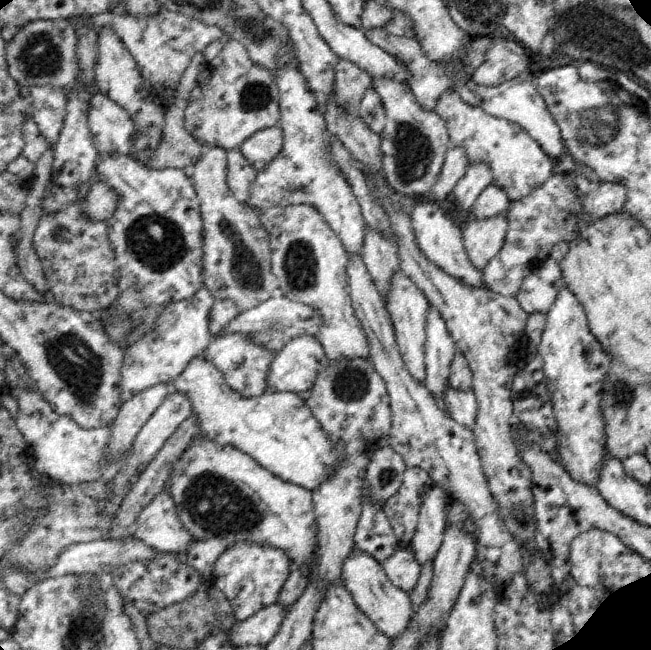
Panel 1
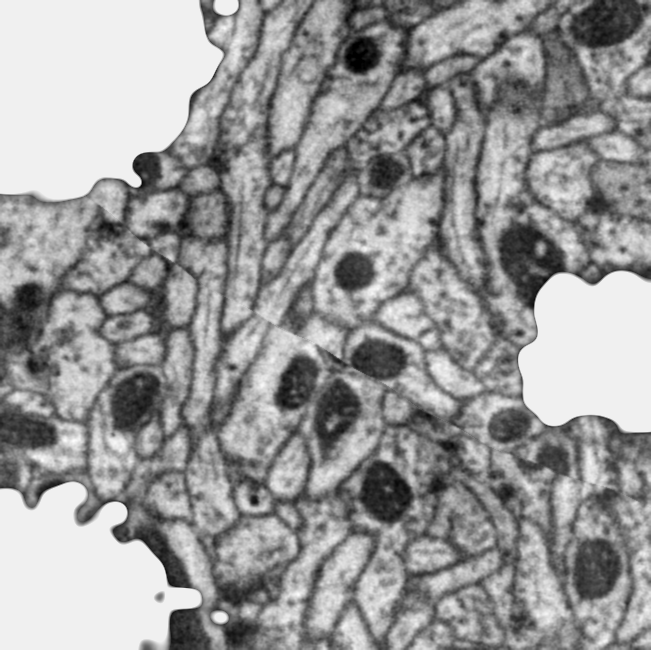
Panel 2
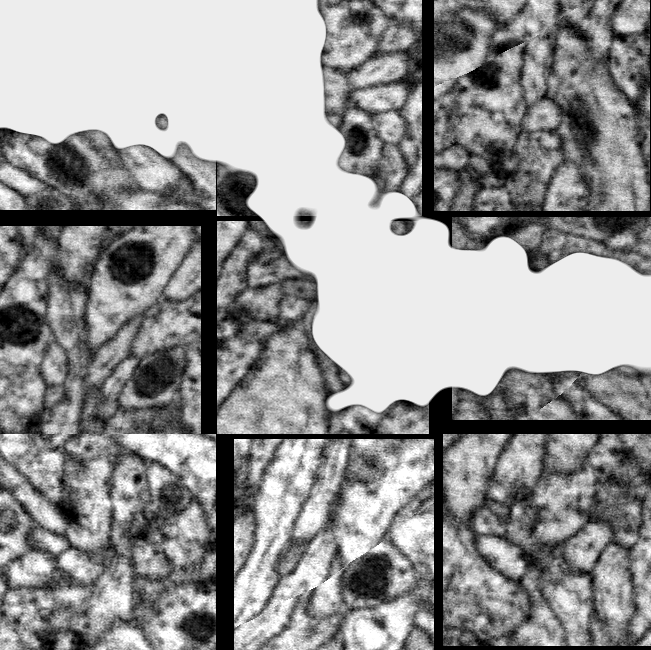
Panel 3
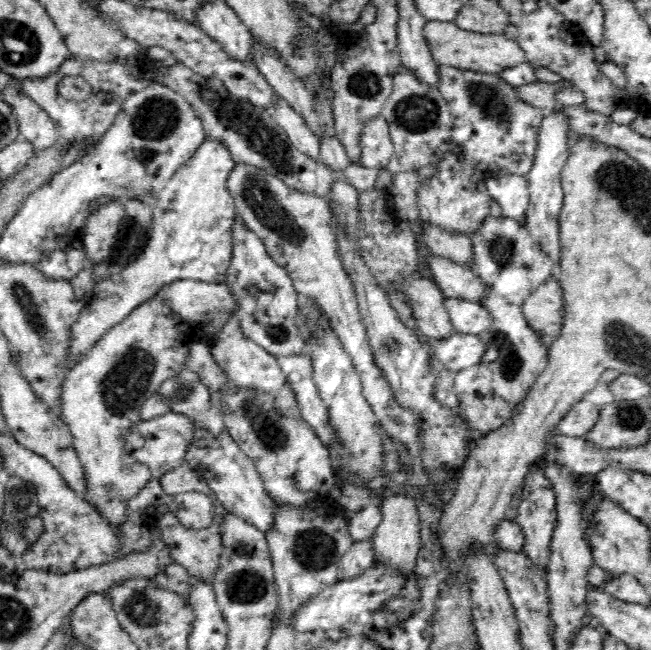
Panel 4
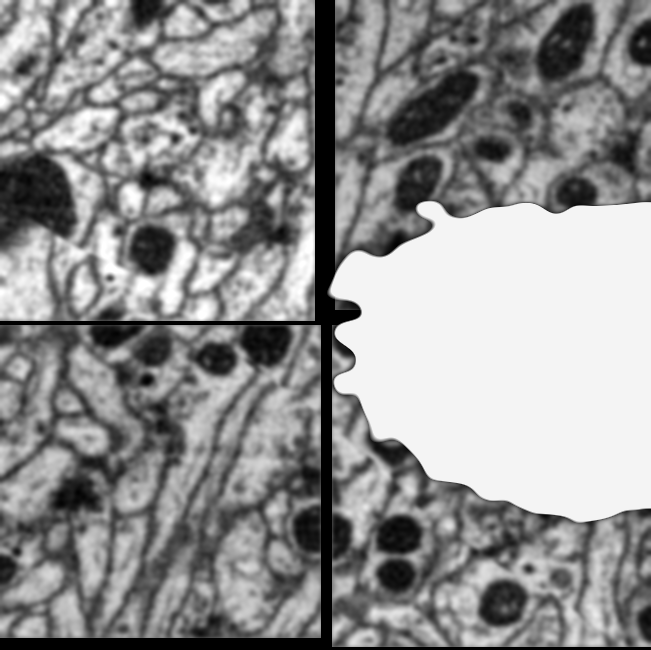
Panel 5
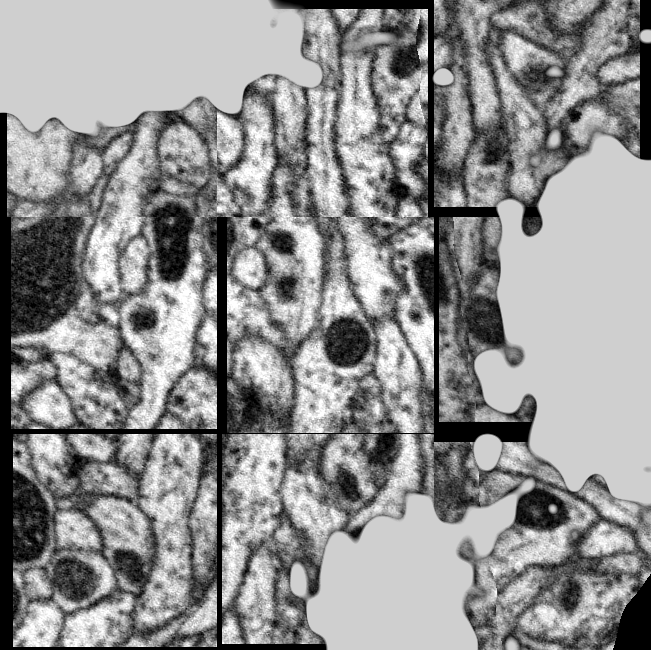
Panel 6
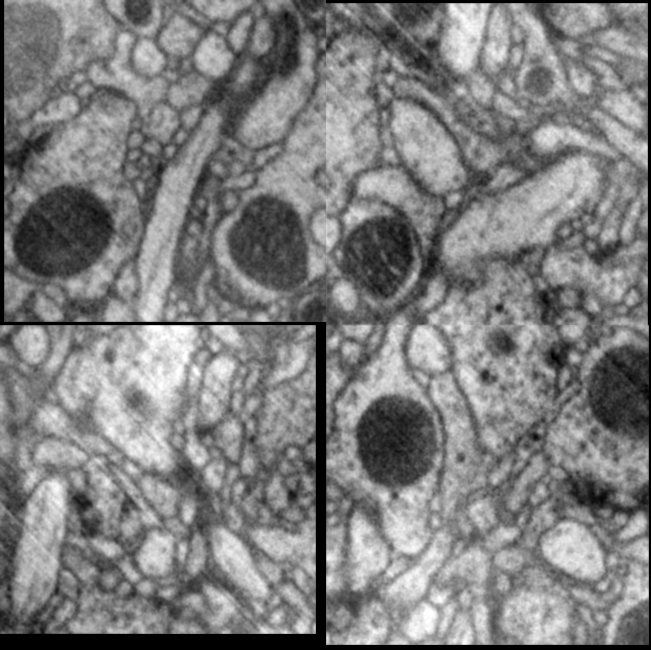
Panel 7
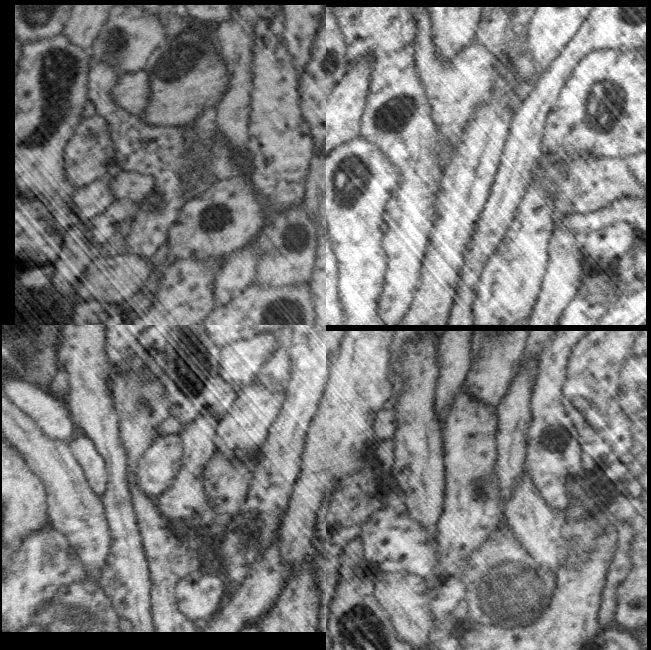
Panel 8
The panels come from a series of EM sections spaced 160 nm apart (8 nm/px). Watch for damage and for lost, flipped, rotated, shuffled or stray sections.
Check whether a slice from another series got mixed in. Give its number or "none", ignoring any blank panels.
7

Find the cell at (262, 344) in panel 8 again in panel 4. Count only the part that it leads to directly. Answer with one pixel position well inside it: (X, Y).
(463, 350)

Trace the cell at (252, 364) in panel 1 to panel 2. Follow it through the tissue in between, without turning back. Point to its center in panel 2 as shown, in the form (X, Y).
(457, 383)

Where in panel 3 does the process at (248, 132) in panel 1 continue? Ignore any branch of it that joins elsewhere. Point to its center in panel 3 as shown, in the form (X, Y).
(503, 558)

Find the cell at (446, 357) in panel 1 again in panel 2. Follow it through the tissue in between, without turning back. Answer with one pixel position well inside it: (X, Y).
(366, 62)

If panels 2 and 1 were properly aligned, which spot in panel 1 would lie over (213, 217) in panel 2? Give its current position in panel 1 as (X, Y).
(493, 335)

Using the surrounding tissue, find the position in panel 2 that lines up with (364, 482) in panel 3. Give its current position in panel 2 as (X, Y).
(345, 277)

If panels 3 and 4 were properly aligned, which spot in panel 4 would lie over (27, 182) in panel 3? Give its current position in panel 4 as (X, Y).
(173, 396)

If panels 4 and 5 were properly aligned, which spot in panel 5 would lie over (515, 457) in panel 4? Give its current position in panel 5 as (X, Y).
(118, 437)

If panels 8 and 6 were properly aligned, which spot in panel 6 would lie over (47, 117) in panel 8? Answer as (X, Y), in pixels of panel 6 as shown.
(19, 498)

